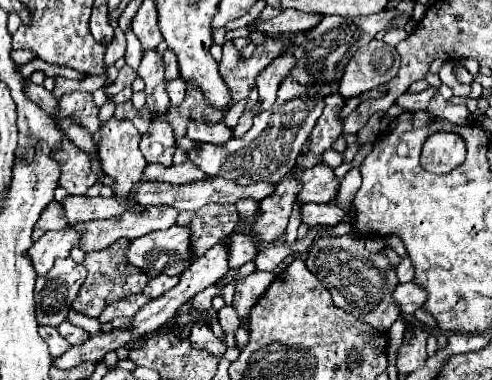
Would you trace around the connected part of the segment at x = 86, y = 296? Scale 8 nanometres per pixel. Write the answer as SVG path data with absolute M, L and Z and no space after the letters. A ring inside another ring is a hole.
M116 241L116 245L110 245L108 249L86 253L84 265L86 265L88 277L86 277L76 301L72 303L74 311L88 315L88 317L98 317L110 303L120 301L132 293L142 293L144 285L148 283L148 277L144 271L136 269L134 265L128 265L128 259L126 259L128 243L130 241Z

